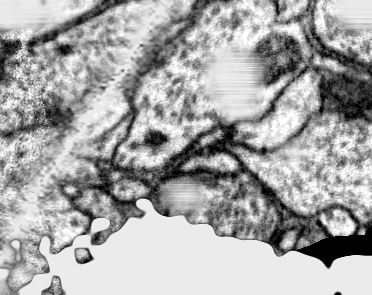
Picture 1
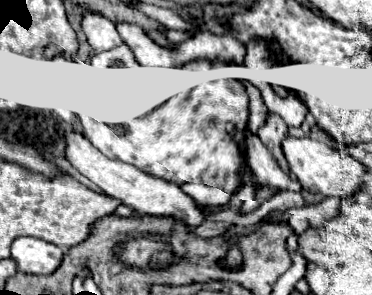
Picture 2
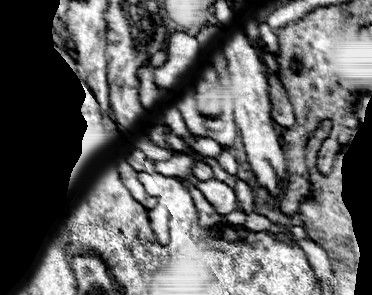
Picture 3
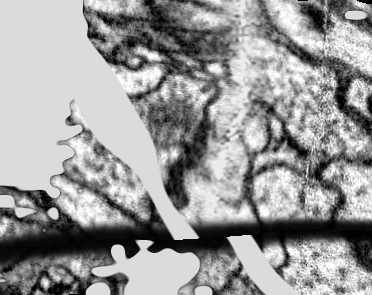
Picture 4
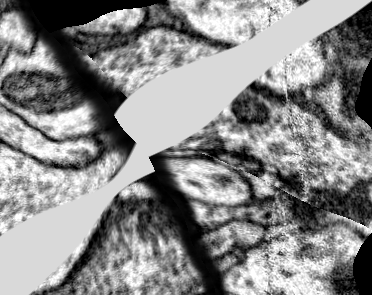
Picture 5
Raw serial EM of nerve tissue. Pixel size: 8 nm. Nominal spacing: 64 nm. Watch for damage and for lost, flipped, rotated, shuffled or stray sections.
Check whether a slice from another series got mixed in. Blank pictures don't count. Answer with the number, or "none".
none

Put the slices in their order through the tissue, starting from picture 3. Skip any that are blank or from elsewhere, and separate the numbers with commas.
3, 4, 2, 1, 5

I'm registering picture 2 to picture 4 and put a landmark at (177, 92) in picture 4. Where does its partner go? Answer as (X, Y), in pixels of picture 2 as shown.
(208, 90)

